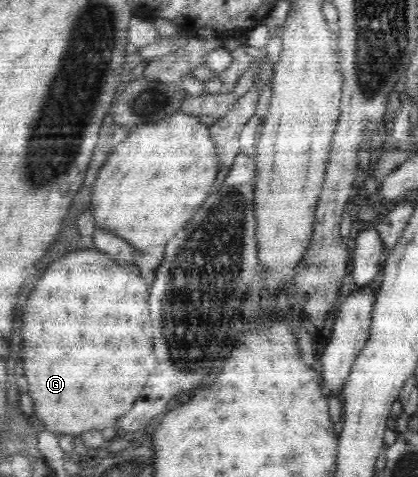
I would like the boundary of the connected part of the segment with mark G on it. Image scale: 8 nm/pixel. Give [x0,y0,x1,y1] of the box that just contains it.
[21,249,153,435]

